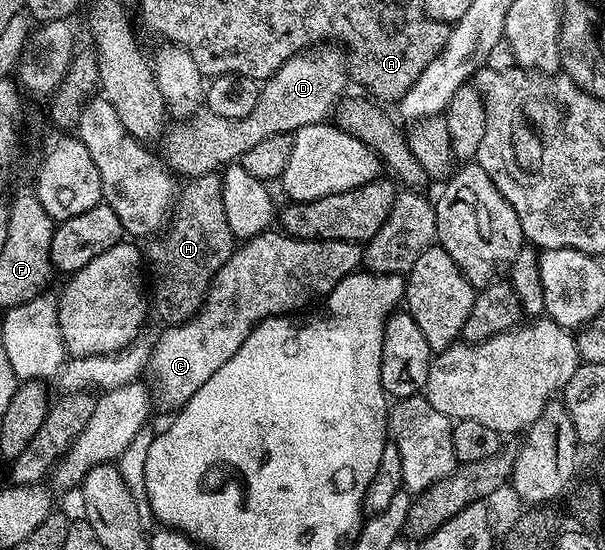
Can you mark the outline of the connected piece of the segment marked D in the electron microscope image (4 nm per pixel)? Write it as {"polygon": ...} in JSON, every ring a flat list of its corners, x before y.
{"polygon":[[311,46,296,52,259,87,256,106,248,118,195,114,185,123,175,123,175,128,173,125,160,141,161,159,171,173,183,172,186,178,215,175,227,165,241,161,252,146,272,138,272,134,292,134,304,126,323,123,343,99,346,80,348,84,348,60,341,47]]}

